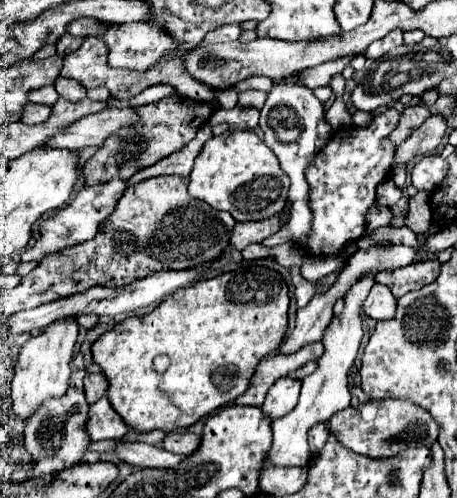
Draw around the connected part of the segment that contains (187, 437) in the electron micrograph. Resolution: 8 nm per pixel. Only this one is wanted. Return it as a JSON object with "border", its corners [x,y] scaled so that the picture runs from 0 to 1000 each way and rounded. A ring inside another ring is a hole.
{"border":[[[376,867],[359,880],[359,904],[394,916],[416,916],[433,904],[438,880],[420,867]]]}

